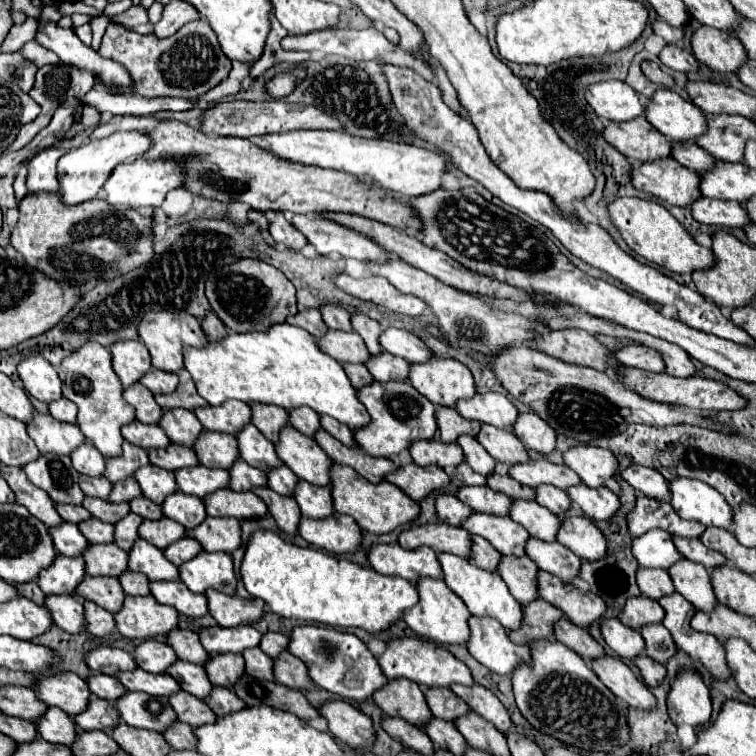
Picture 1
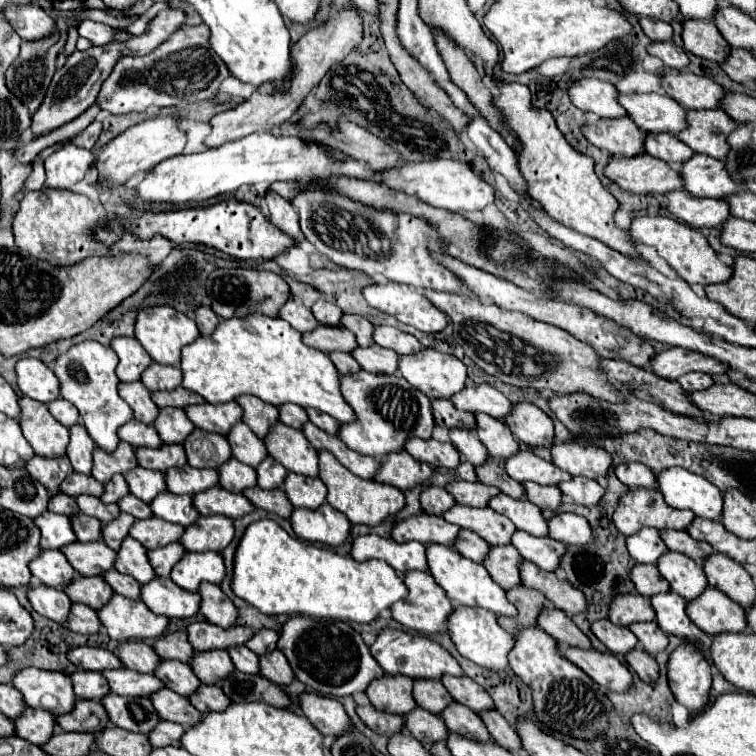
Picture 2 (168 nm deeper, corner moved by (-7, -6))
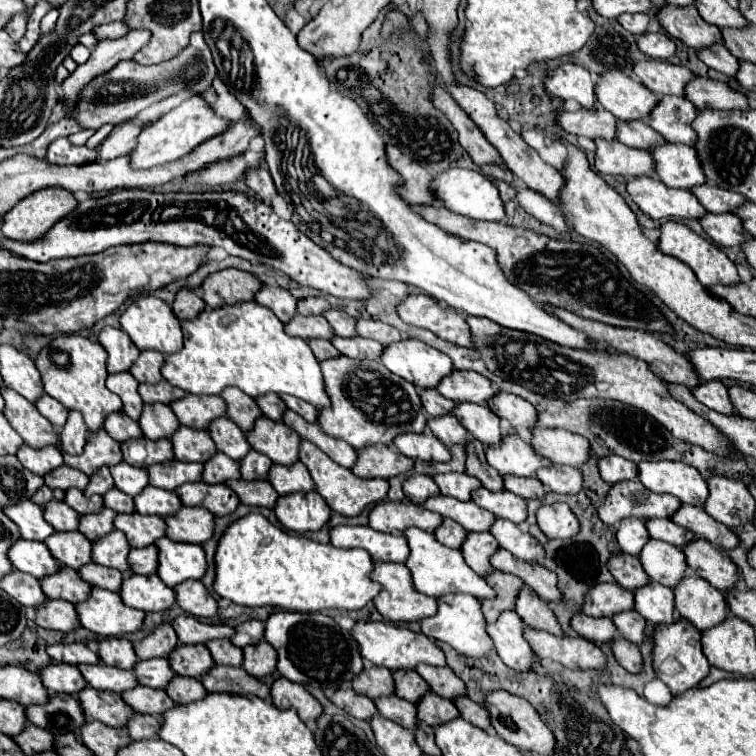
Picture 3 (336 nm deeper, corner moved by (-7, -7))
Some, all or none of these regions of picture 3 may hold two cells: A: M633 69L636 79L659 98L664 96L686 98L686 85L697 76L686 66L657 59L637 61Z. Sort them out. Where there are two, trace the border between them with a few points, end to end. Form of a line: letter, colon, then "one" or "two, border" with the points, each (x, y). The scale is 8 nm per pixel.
A: one

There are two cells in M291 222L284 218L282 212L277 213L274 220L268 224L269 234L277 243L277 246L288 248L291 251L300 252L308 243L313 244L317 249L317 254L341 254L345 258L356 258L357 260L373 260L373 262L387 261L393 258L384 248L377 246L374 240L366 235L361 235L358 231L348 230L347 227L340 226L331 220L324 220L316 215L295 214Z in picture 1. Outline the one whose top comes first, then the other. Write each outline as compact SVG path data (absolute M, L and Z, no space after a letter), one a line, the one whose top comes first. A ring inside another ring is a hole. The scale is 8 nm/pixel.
M282 212L277 213L274 220L268 224L269 234L277 243L277 246L288 248L291 251L300 252L308 242L294 226L284 218Z
M295 214L292 219L290 223L309 244L315 246L317 254L341 254L345 258L373 262L383 262L394 257L394 254L377 246L368 236L348 230L331 220L304 214Z

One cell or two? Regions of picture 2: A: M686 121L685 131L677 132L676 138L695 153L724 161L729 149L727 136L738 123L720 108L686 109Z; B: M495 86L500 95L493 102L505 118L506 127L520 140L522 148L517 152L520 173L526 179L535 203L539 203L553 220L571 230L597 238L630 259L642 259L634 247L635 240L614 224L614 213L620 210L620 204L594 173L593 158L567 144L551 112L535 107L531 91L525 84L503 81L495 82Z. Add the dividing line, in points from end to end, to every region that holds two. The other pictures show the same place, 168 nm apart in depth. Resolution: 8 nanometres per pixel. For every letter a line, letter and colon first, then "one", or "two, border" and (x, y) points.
A: one
B: one

